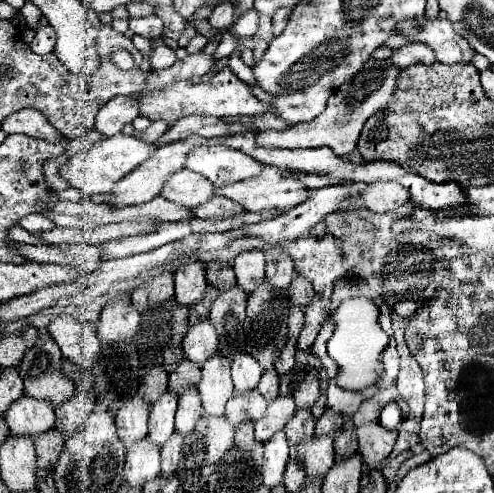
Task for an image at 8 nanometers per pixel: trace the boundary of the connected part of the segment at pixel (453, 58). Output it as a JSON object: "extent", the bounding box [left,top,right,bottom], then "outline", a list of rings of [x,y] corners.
{"extent":[397,17,477,65],"outline":[[[423,17],[421,21],[409,21],[407,25],[403,25],[403,29],[399,29],[397,35],[429,45],[435,51],[437,61],[445,65],[471,63],[477,53],[467,39],[463,39],[459,33],[453,31],[453,25],[449,19],[431,21]]]}

